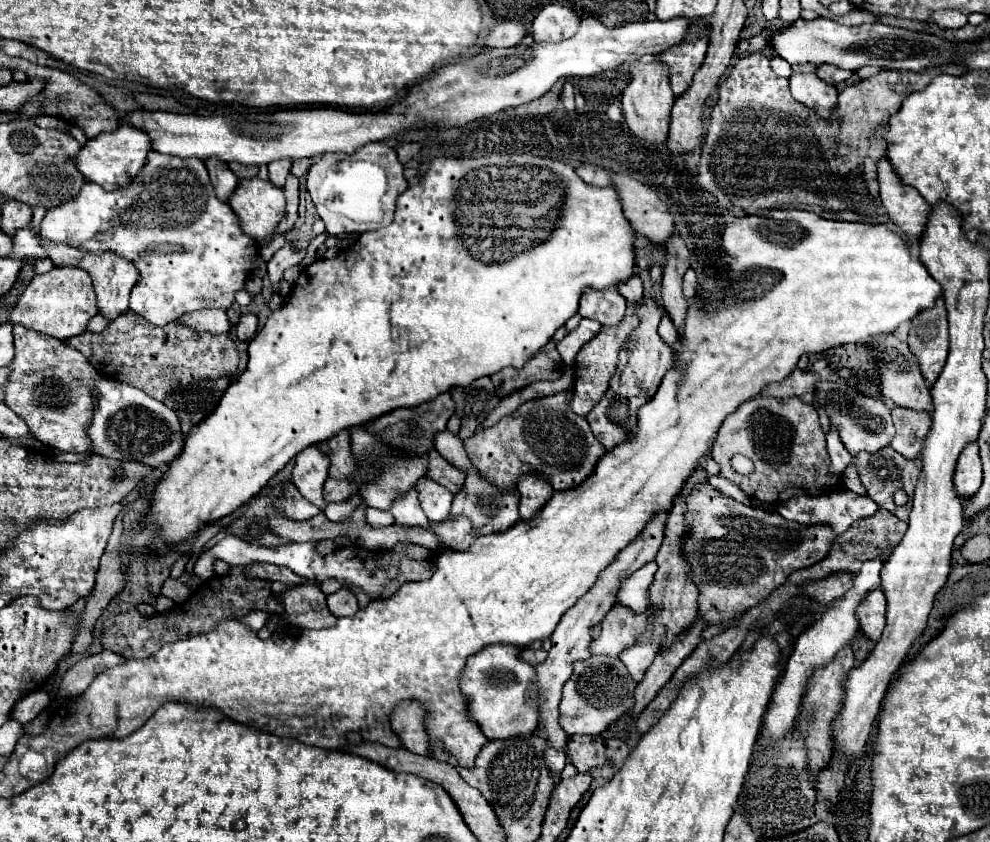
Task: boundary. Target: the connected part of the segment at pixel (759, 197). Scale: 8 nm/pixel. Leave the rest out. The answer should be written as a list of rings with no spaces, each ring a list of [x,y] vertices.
[[[753,53],[753,55],[747,55],[747,57],[739,57],[735,61],[735,65],[731,67],[729,71],[729,77],[719,85],[719,101],[717,105],[713,107],[711,111],[711,121],[709,121],[709,127],[707,127],[707,141],[703,141],[703,147],[701,147],[701,161],[699,161],[699,173],[697,173],[697,181],[699,185],[709,191],[717,201],[719,205],[727,207],[727,209],[733,209],[733,207],[739,207],[743,209],[745,213],[759,213],[761,209],[777,209],[777,207],[783,207],[785,203],[805,203],[805,205],[821,205],[821,207],[827,207],[829,205],[829,211],[843,211],[843,209],[855,209],[857,213],[863,211],[865,207],[865,213],[871,213],[875,211],[877,215],[883,213],[883,205],[881,205],[881,199],[879,199],[879,185],[877,185],[877,161],[885,155],[885,141],[879,139],[879,137],[869,137],[871,131],[879,129],[885,125],[885,121],[891,117],[891,113],[897,113],[903,99],[913,93],[915,89],[923,89],[933,77],[941,75],[941,73],[951,73],[955,77],[959,75],[965,75],[969,69],[963,65],[957,65],[957,63],[951,63],[949,67],[943,65],[943,67],[931,67],[931,69],[923,69],[923,71],[917,71],[917,73],[907,73],[907,71],[895,71],[895,69],[887,69],[887,71],[879,71],[877,75],[869,77],[869,79],[861,79],[859,83],[855,85],[849,85],[845,87],[841,93],[839,93],[839,105],[837,109],[833,111],[833,119],[843,119],[841,123],[837,121],[823,121],[815,111],[811,111],[809,107],[801,105],[799,101],[793,99],[791,91],[789,91],[789,81],[787,79],[781,79],[781,77],[775,77],[771,65],[769,65],[769,59],[759,55],[759,53]]]

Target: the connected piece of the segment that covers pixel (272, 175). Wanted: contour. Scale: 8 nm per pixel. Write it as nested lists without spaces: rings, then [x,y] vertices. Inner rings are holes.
[[[279,159],[269,163],[269,181],[277,187],[283,187],[285,177],[289,175],[289,169],[291,169],[291,159]]]

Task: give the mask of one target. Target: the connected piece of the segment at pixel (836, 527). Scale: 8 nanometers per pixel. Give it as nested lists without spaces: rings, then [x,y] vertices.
[[[833,491],[821,497],[795,497],[789,499],[787,503],[779,505],[779,515],[789,519],[789,521],[797,521],[801,525],[827,525],[829,529],[833,529],[835,535],[845,533],[855,521],[871,517],[879,507],[873,503],[873,499],[869,495],[857,495],[853,491]]]

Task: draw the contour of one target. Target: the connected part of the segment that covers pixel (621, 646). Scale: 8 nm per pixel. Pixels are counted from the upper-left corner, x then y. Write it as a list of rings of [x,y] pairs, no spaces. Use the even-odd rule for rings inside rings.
[[[615,605],[605,619],[601,621],[601,635],[593,637],[593,641],[589,643],[589,653],[591,655],[607,655],[607,657],[619,657],[621,651],[633,647],[639,639],[639,635],[645,631],[647,627],[647,615],[633,615],[627,607]]]

